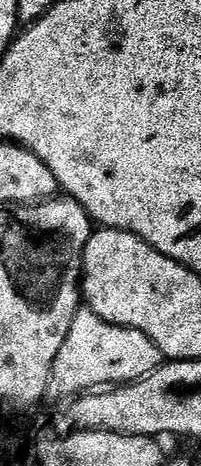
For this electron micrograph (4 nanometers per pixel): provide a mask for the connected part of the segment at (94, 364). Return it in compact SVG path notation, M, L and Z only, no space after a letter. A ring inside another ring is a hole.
M81 309L76 312L70 325L70 333L66 333L66 341L62 341L62 349L58 349L48 390L53 396L76 397L89 389L127 385L146 378L149 373L160 368L161 362L158 345L154 345L150 337L132 327L119 327L102 321L102 317L92 311Z

